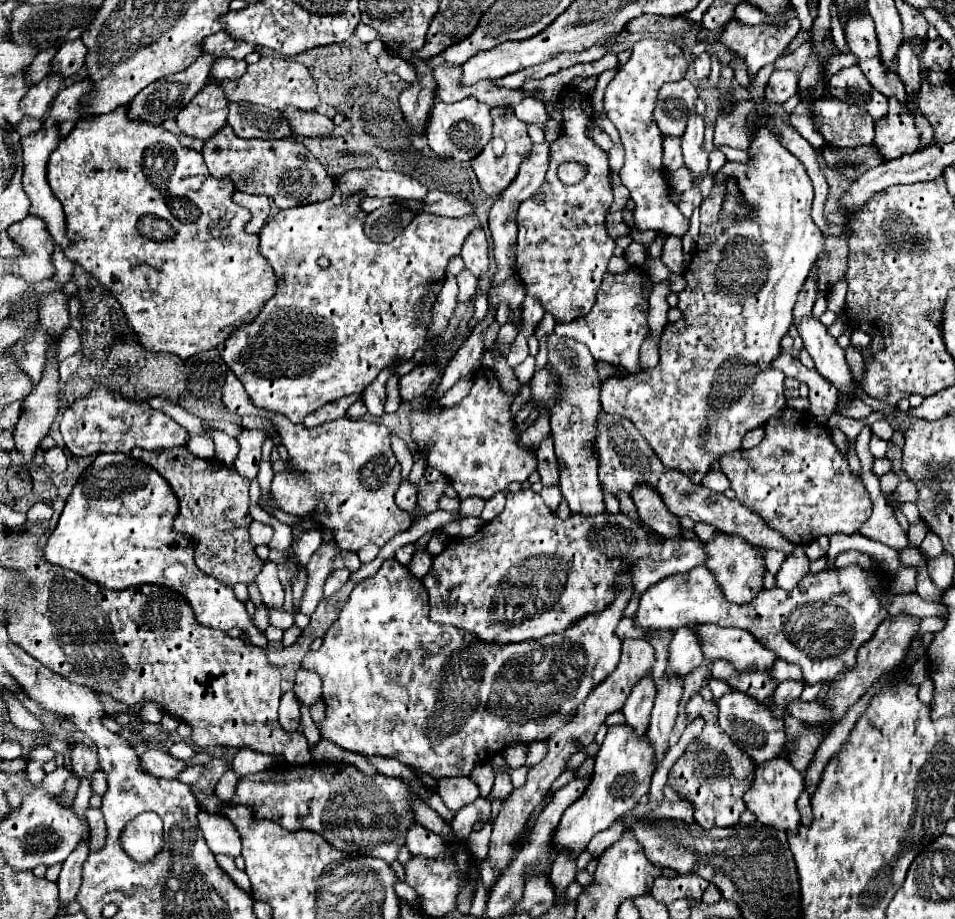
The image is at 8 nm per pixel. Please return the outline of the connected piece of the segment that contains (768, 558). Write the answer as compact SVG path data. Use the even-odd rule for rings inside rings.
M761 548L761 552L765 552L765 564L767 564L767 570L775 576L777 572L779 572L779 568L781 568L781 564L783 564L783 556L779 554L779 552L773 552L773 550L769 550L769 548Z

